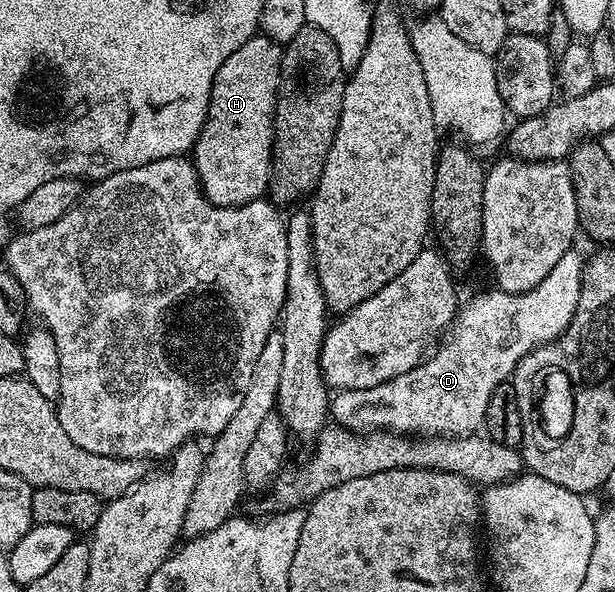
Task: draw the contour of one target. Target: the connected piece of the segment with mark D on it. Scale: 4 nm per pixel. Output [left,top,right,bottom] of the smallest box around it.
[331,251,586,437]

